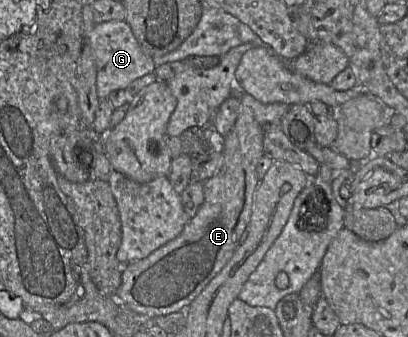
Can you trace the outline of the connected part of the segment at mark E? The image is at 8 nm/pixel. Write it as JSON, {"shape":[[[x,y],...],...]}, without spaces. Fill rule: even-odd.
{"shape":[[[240,92],[239,99],[240,109],[233,128],[221,139],[221,142],[217,142],[221,150],[220,166],[211,178],[203,182],[204,201],[196,215],[189,219],[177,238],[153,251],[146,258],[125,264],[122,269],[121,284],[114,298],[136,313],[155,318],[177,311],[186,311],[192,301],[228,263],[247,236],[253,194],[259,184],[256,165],[264,156],[264,126],[279,124],[291,106],[284,103],[264,104],[243,92]]]}

